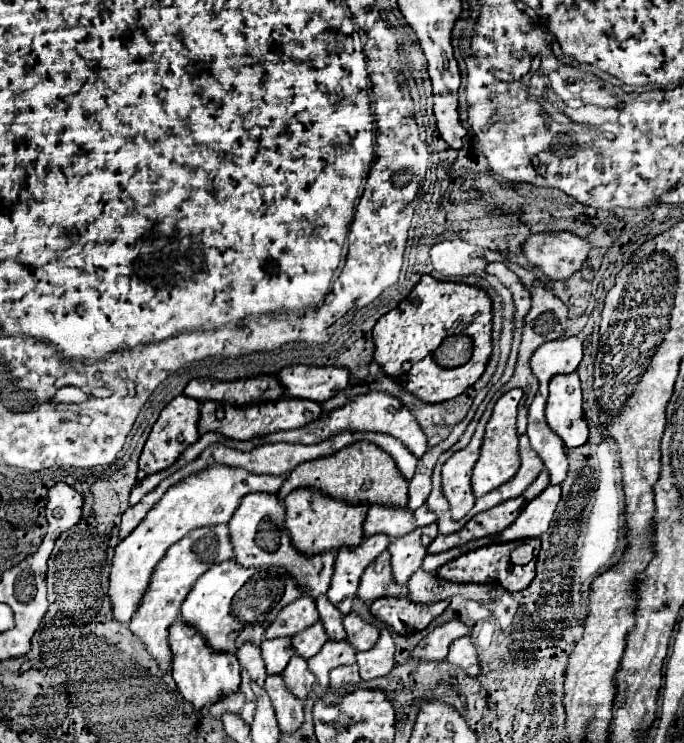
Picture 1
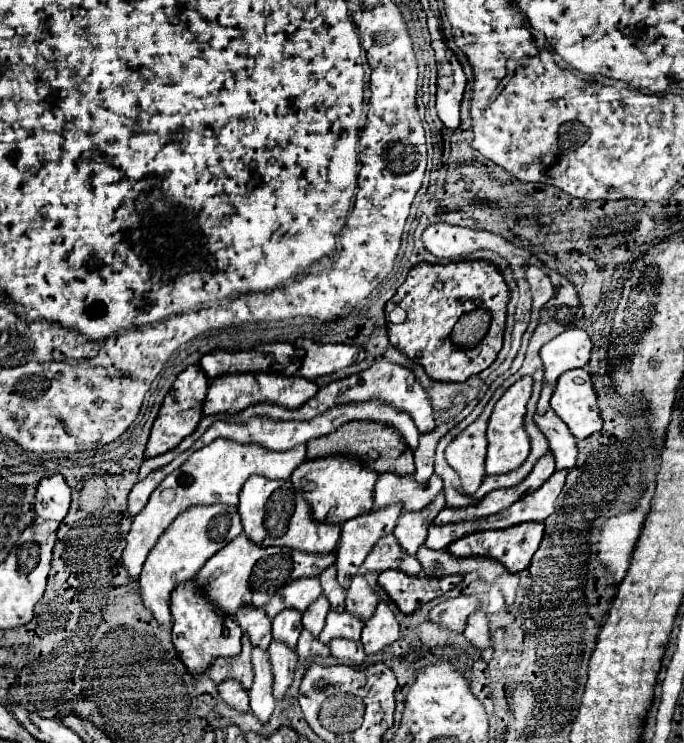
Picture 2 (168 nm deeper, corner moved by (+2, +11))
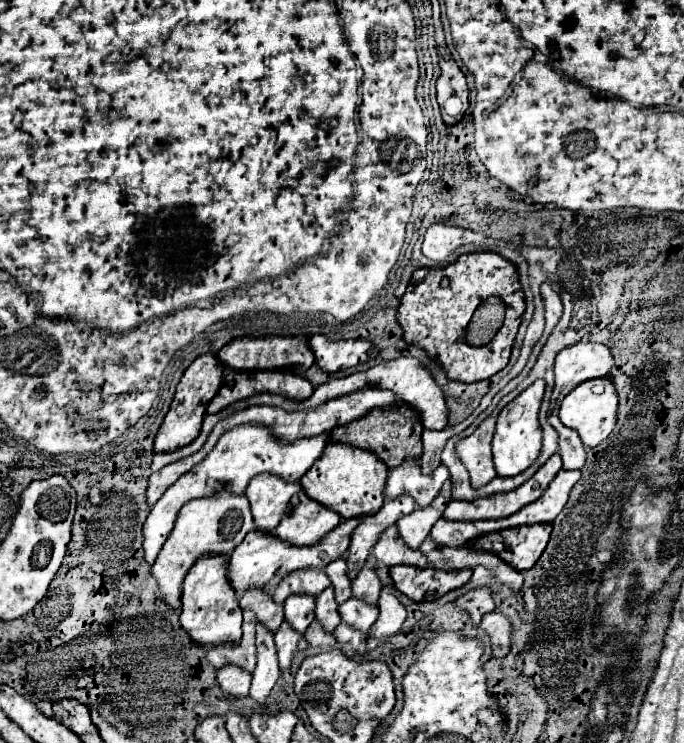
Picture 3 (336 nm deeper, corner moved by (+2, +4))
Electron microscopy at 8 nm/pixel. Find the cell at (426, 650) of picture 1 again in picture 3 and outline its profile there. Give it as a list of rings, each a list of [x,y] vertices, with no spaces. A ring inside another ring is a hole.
[[[486,586],[466,592],[464,596],[460,596],[460,598],[456,600],[456,604],[462,606],[462,608],[472,616],[472,622],[474,622],[474,624],[480,624],[480,620],[482,620],[484,614],[496,610],[496,604],[494,604],[494,600],[492,600],[492,592],[490,592],[490,588],[486,588]]]

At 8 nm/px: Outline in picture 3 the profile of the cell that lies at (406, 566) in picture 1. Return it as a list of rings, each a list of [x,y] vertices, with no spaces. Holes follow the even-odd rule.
[[[452,480],[444,482],[440,494],[436,496],[436,500],[432,504],[428,504],[426,508],[414,508],[410,514],[406,514],[398,520],[398,532],[410,548],[418,548],[428,538],[430,528],[436,524],[436,520],[442,518],[442,512],[452,498],[450,484],[452,484]]]

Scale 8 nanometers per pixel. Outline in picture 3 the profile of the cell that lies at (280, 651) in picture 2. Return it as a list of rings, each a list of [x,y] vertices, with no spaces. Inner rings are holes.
[[[282,624],[282,628],[278,628],[274,638],[276,638],[276,648],[278,648],[280,670],[286,670],[290,666],[296,650],[300,650],[298,646],[300,646],[302,636],[298,632],[292,632],[292,628],[288,628],[288,624]]]

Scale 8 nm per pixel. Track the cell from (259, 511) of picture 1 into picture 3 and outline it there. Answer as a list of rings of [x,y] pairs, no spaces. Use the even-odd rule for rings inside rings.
[[[262,472],[260,476],[254,476],[246,488],[246,496],[252,506],[254,522],[258,530],[272,532],[280,540],[296,546],[308,546],[316,544],[320,538],[324,538],[330,530],[334,530],[340,524],[340,516],[322,506],[320,502],[312,500],[300,484],[288,484],[286,480],[280,480],[278,476],[272,476],[268,472]]]

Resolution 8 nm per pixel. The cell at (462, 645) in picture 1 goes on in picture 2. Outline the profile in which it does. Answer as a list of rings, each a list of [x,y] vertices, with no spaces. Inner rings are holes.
[[[482,609],[476,611],[476,613],[472,613],[472,617],[468,617],[468,623],[466,623],[466,629],[464,629],[464,637],[478,651],[490,647],[488,619],[486,619],[486,613]]]

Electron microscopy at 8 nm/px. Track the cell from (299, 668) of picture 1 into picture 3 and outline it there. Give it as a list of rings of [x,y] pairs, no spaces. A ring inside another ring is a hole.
[[[314,620],[308,626],[308,630],[304,632],[304,638],[308,640],[310,646],[330,646],[330,648],[336,646],[336,638],[330,632],[324,632],[324,628],[318,620]]]

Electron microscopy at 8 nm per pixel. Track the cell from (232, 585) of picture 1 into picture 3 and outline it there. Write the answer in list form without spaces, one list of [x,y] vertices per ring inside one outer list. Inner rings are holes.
[[[362,516],[342,520],[332,532],[328,532],[328,538],[322,538],[320,542],[316,542],[312,546],[292,546],[266,532],[258,532],[258,530],[250,532],[230,556],[228,576],[232,580],[232,588],[236,590],[238,596],[244,594],[248,588],[264,588],[268,592],[274,592],[274,588],[280,584],[280,580],[294,570],[328,566],[332,560],[336,560],[338,556],[342,556],[348,550],[350,536],[352,536],[354,528],[360,524],[360,520],[362,520]]]

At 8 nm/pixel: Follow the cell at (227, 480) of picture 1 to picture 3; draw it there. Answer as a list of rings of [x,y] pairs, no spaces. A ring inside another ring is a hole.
[[[252,422],[234,426],[232,430],[222,434],[222,438],[214,446],[214,450],[200,464],[196,464],[190,472],[180,476],[178,482],[172,484],[164,492],[164,496],[152,506],[152,512],[144,524],[144,556],[146,556],[148,564],[154,564],[160,548],[164,546],[166,538],[170,536],[170,532],[174,528],[174,522],[176,522],[180,508],[186,502],[190,502],[194,498],[212,496],[222,486],[226,486],[228,490],[232,490],[236,494],[242,494],[246,490],[248,482],[256,474],[262,474],[262,472],[276,474],[288,482],[298,482],[312,468],[312,464],[322,456],[322,450],[328,442],[328,436],[330,434],[324,432],[320,436],[300,438],[296,442],[282,442],[274,436],[274,432],[268,426],[252,424]]]

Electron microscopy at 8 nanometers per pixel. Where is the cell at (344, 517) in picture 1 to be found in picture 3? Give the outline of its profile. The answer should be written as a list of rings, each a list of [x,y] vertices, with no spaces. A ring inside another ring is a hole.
[[[330,442],[300,484],[312,500],[338,512],[342,518],[354,518],[376,514],[380,510],[384,504],[384,480],[388,478],[388,472],[388,466],[374,452],[342,442]]]

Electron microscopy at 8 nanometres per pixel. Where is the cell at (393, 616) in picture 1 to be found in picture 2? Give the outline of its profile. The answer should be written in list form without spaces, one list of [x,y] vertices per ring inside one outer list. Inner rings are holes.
[[[388,569],[380,573],[378,583],[380,587],[390,595],[390,599],[396,603],[396,607],[410,615],[424,603],[430,603],[432,599],[444,595],[446,591],[454,589],[462,581],[460,575],[448,575],[448,577],[408,577],[406,573]]]

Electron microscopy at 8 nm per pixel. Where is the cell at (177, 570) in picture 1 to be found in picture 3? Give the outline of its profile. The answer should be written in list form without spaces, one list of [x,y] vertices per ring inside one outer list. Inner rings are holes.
[[[224,488],[224,492],[216,492],[216,496],[188,502],[180,510],[176,524],[174,524],[174,530],[170,532],[166,544],[158,552],[156,562],[152,564],[152,576],[158,580],[158,586],[160,586],[162,594],[166,596],[166,602],[174,608],[180,606],[182,580],[200,556],[212,554],[212,552],[230,556],[230,552],[254,528],[256,528],[256,524],[252,520],[252,512],[250,512],[250,504],[248,504],[246,494],[236,496],[234,492],[228,492],[228,488]]]

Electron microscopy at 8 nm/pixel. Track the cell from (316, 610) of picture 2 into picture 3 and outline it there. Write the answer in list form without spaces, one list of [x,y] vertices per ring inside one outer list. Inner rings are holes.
[[[328,586],[318,598],[316,598],[316,620],[322,622],[326,632],[334,632],[334,628],[340,624],[338,604],[334,600],[332,586]]]

